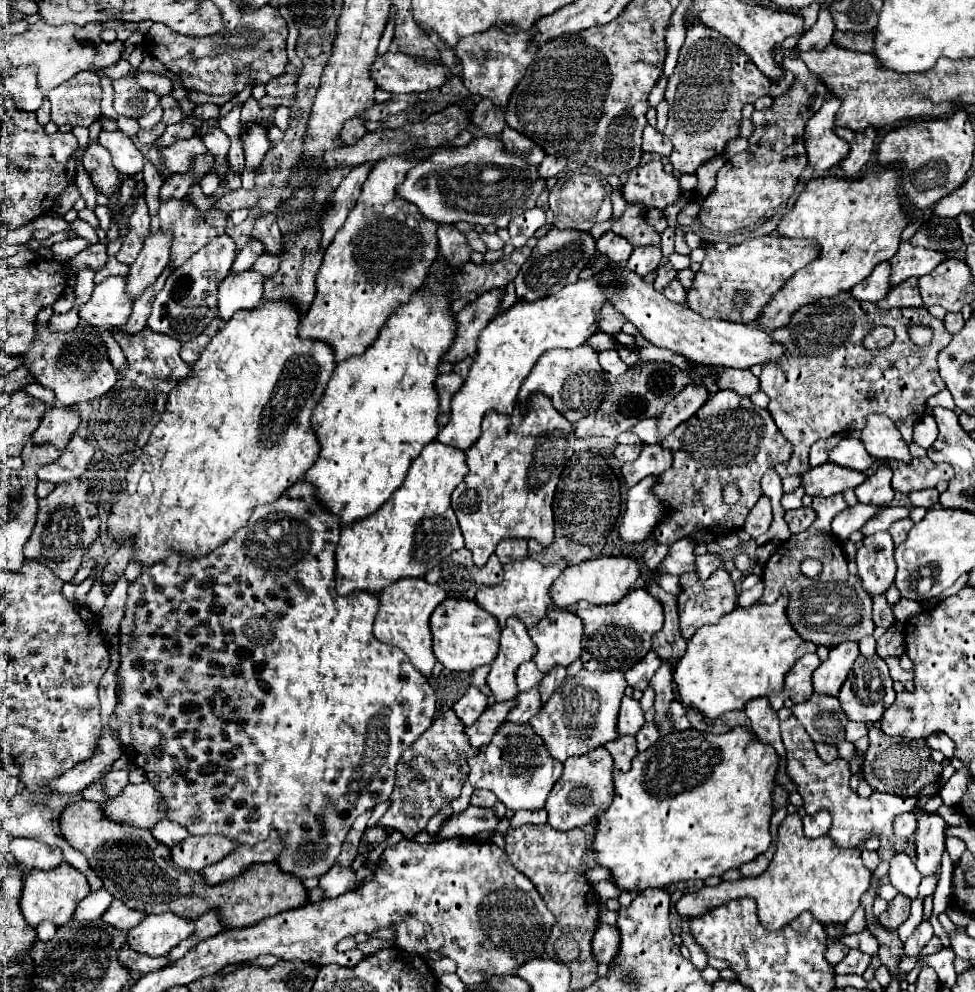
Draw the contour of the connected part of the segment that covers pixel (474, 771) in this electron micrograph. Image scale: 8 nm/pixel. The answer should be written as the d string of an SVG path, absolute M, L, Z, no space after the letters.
M505 722L503 728L495 732L495 738L479 748L479 754L469 758L467 764L467 782L473 788L491 790L511 810L543 808L553 784L563 774L563 764L551 758L547 746L543 746L543 738L539 738L529 724L515 726L515 722Z

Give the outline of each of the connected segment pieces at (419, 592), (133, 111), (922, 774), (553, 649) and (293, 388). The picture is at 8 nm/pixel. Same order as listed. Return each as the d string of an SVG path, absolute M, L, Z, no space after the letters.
M403 578L403 582L395 582L395 586L387 586L379 596L379 612L375 618L373 634L385 644L393 644L401 648L413 662L413 666L429 676L435 666L435 654L431 650L431 632L429 632L429 616L437 608L439 602L447 598L445 590L439 584L429 584L425 578Z
M129 72L127 76L113 82L115 88L115 110L117 114L139 118L147 112L151 112L159 104L159 96L151 94L149 90L143 90L139 82L135 82L135 74Z
M875 726L869 728L869 748L863 760L863 780L875 792L887 792L903 798L917 796L923 786L931 786L931 782L937 782L941 770L943 766L931 758L931 746L927 744L927 740L891 738Z
M551 608L545 618L529 628L529 636L537 646L533 662L541 672L549 672L555 664L569 666L581 656L583 620L571 610Z
M261 300L255 310L239 310L211 338L189 376L169 394L167 410L129 468L127 488L107 518L117 542L137 538L135 556L143 566L163 560L169 552L193 556L211 552L247 524L257 504L277 500L315 464L319 440L311 430L311 412L333 374L335 352L327 342L299 338L299 320L301 314L291 302Z

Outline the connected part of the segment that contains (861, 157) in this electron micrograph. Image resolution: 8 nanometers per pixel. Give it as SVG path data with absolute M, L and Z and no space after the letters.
M869 126L867 130L861 130L859 134L855 134L855 130L837 128L837 134L843 136L849 142L849 146L851 146L847 158L841 162L841 166L845 170L845 176L847 178L855 178L859 174L859 170L867 164L869 156L871 156L877 130L873 126Z

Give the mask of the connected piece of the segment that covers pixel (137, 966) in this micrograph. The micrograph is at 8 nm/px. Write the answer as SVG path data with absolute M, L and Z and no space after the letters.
M125 948L119 950L119 962L135 972L141 972L141 974L147 974L147 972L155 972L159 968L163 968L167 964L167 956L163 958L151 958L147 954L139 954L131 948Z

